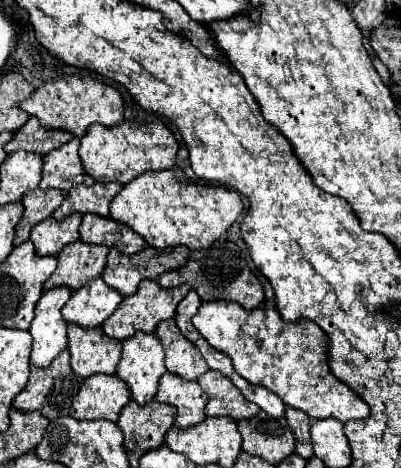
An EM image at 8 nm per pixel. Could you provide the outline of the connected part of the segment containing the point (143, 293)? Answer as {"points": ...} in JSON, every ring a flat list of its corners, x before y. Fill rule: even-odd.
{"points":[[143,280,143,282,139,284,137,292,131,294,131,296,127,296,127,298,119,304,119,308,115,310,115,314,111,314,111,318,103,324,105,336,123,342,123,340,131,338,131,336,133,336,135,332,139,332,139,330,141,330,141,332,155,332,155,328,157,328,157,324,159,324,161,320,169,320,169,318,175,316,177,304,185,298,185,294,187,294,189,290,191,290,191,286,187,286,187,284,181,284,181,286,177,286,177,288,165,290,165,288,161,288,155,280]]}

